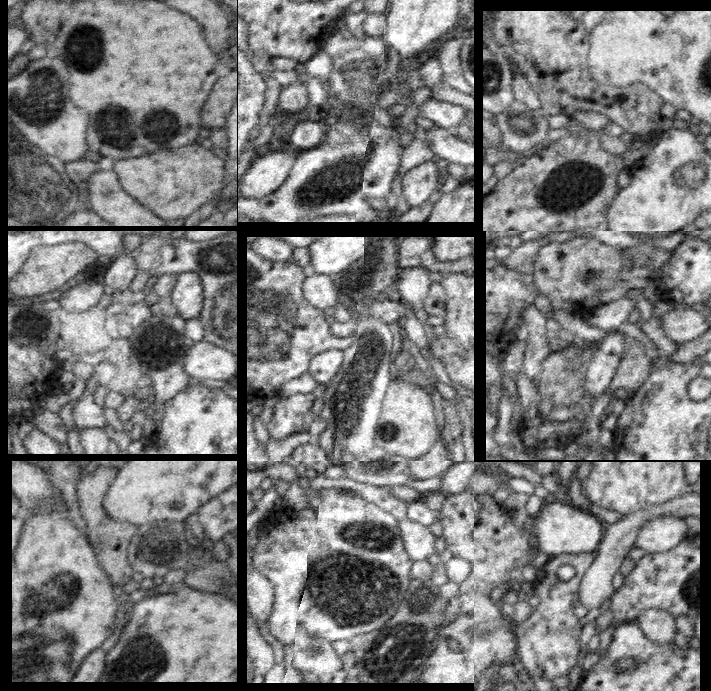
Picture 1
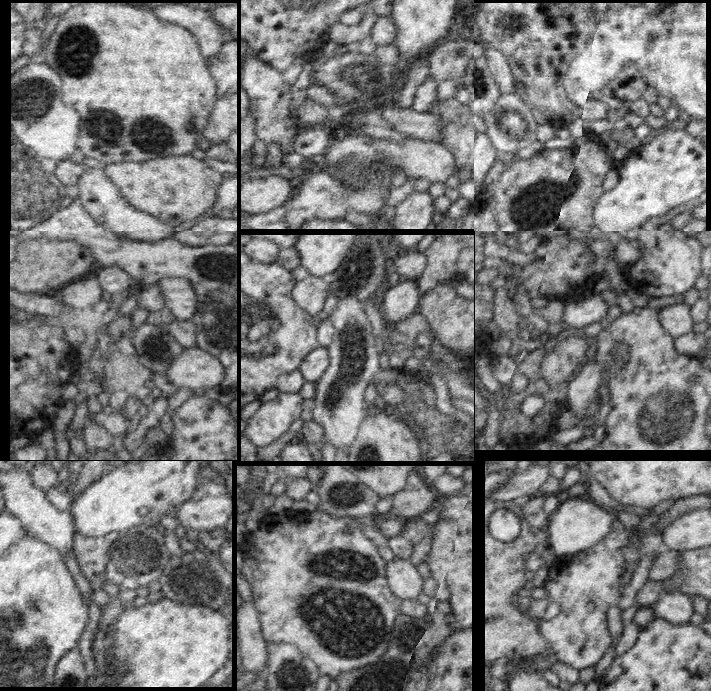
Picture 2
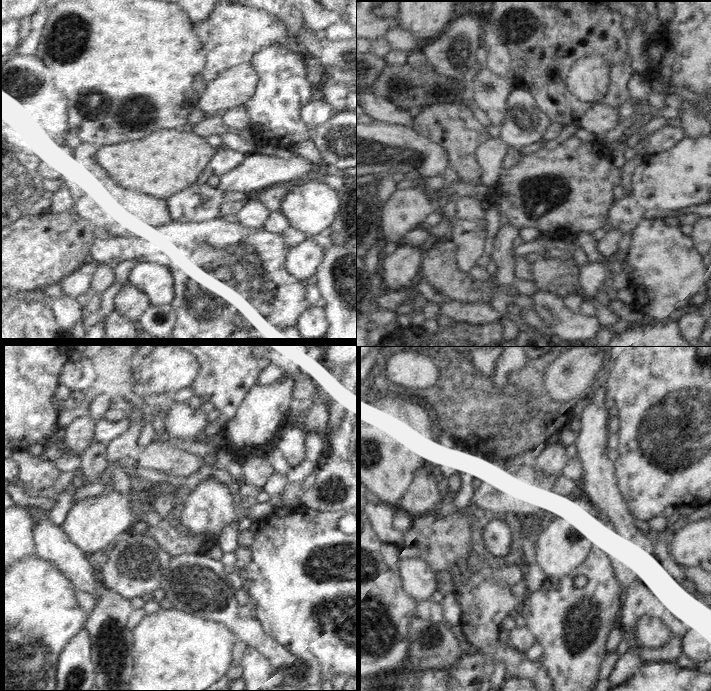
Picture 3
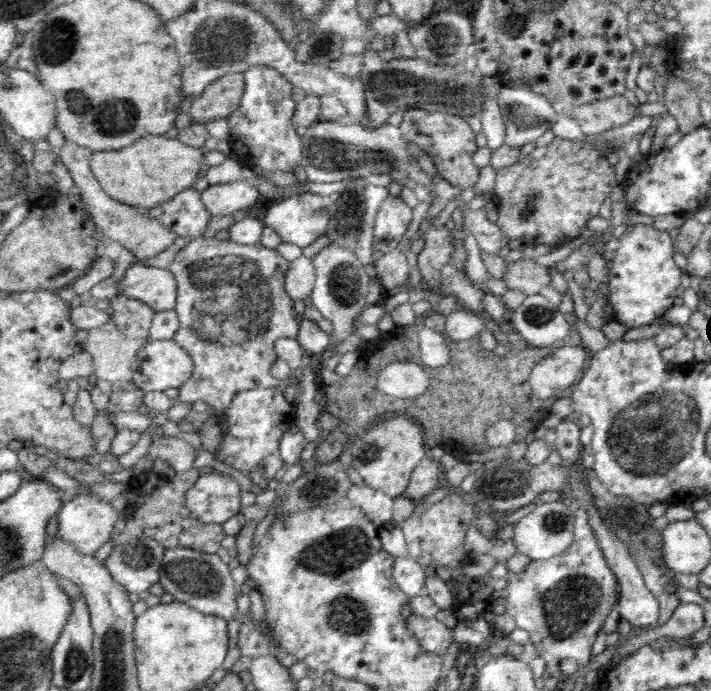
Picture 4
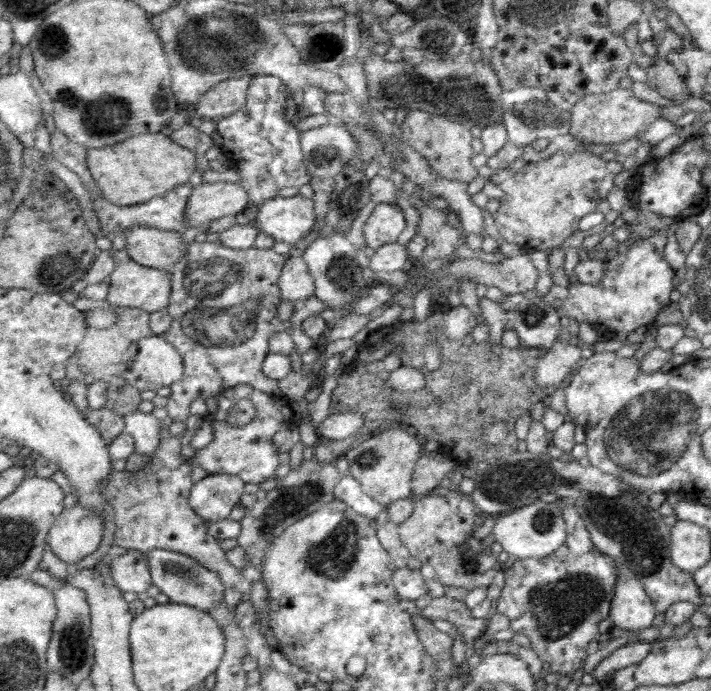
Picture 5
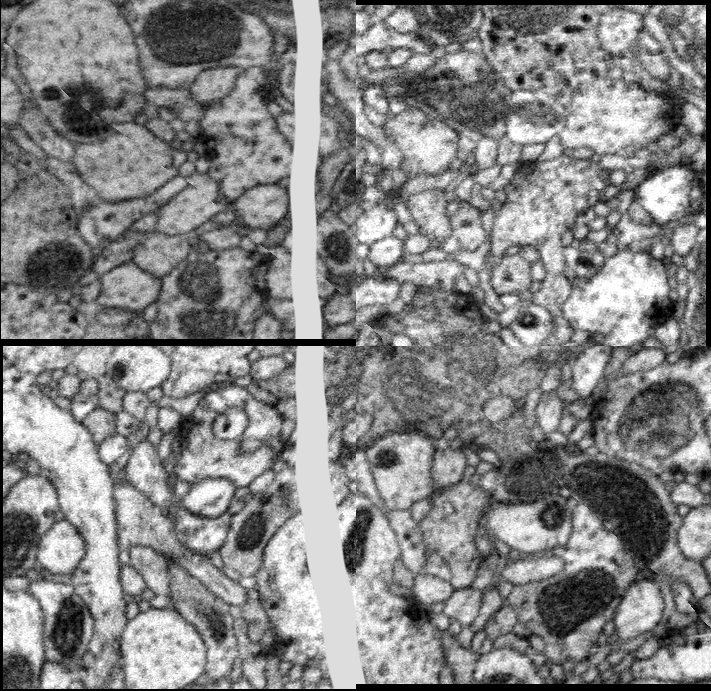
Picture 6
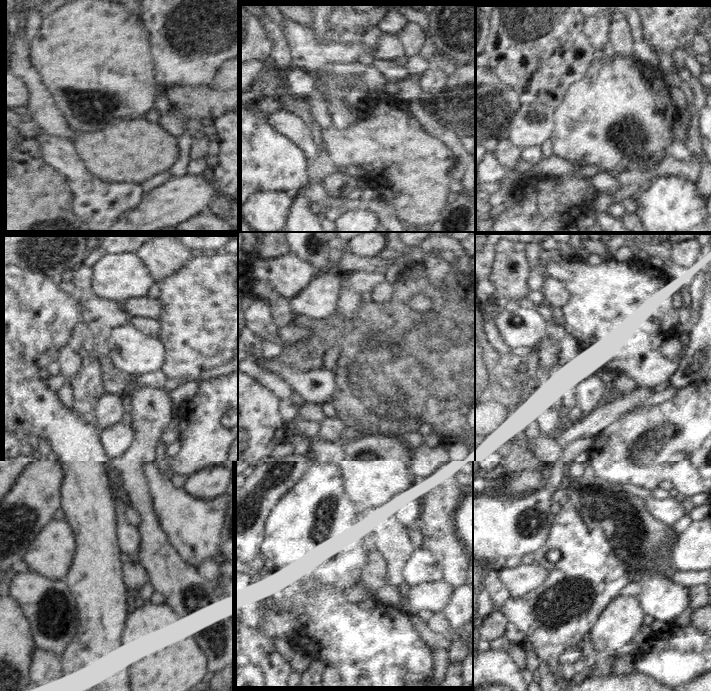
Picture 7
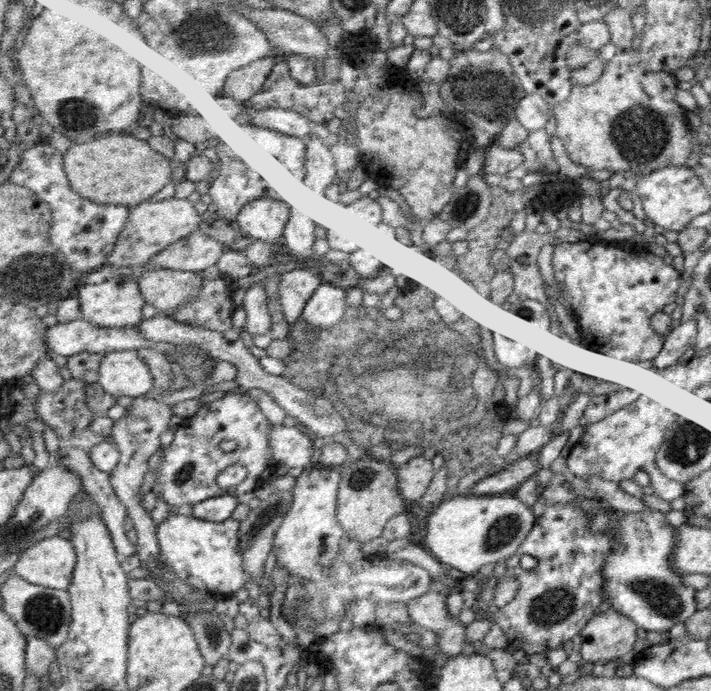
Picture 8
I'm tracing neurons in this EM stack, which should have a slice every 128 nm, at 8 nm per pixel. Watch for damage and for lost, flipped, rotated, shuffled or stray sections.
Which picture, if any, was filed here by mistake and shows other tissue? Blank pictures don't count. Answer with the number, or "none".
none

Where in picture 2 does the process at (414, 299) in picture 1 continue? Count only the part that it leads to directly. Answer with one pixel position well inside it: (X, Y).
(402, 301)

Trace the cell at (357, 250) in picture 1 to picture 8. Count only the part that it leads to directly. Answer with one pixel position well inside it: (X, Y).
(265, 219)

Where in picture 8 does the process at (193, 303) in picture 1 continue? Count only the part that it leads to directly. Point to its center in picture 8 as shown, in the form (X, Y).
(118, 303)

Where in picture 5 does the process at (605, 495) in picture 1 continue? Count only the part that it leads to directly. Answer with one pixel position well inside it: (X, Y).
(646, 428)

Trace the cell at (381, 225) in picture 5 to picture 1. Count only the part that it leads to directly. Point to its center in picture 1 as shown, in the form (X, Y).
(420, 184)

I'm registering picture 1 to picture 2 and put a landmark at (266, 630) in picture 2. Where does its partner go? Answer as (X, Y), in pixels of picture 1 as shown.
(276, 620)

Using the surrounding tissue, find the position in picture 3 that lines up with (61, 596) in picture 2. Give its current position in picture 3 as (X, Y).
(68, 596)

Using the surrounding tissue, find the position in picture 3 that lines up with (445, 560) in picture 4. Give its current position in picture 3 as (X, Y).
(456, 571)

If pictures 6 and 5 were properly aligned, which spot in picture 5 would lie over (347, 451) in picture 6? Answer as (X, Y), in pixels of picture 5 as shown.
(324, 451)

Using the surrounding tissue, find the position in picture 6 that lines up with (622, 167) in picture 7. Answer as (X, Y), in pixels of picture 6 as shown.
(625, 164)

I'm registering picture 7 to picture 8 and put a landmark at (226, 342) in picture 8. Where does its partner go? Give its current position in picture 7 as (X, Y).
(228, 326)

